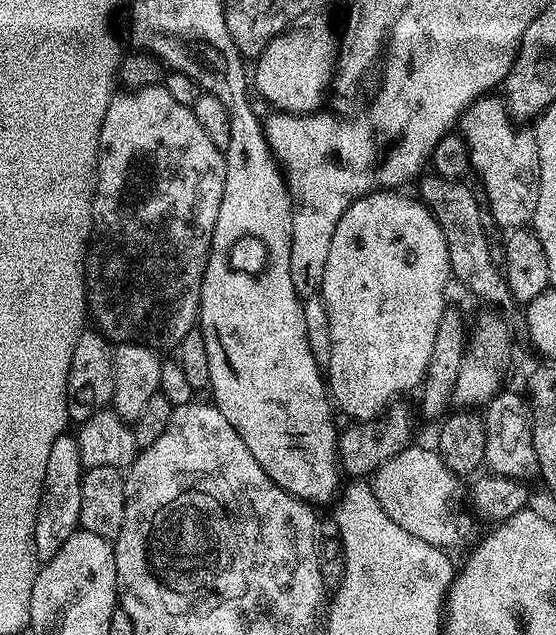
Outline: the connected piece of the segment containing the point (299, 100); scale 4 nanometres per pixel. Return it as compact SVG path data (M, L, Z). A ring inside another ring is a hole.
M325 24L290 27L264 45L251 68L251 84L272 107L294 114L312 114L322 107L325 87L332 85L337 70L339 40ZM301 27L302 28L297 28ZM257 87L257 88L256 88Z

